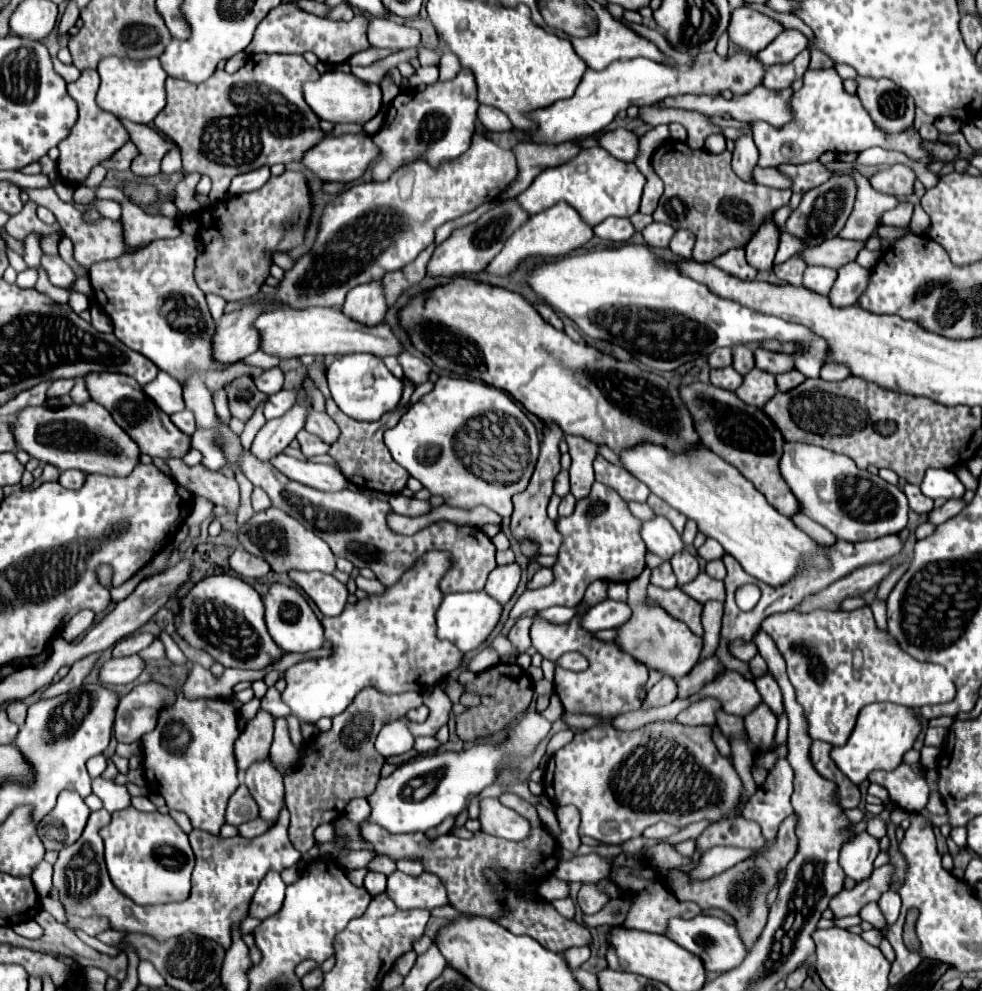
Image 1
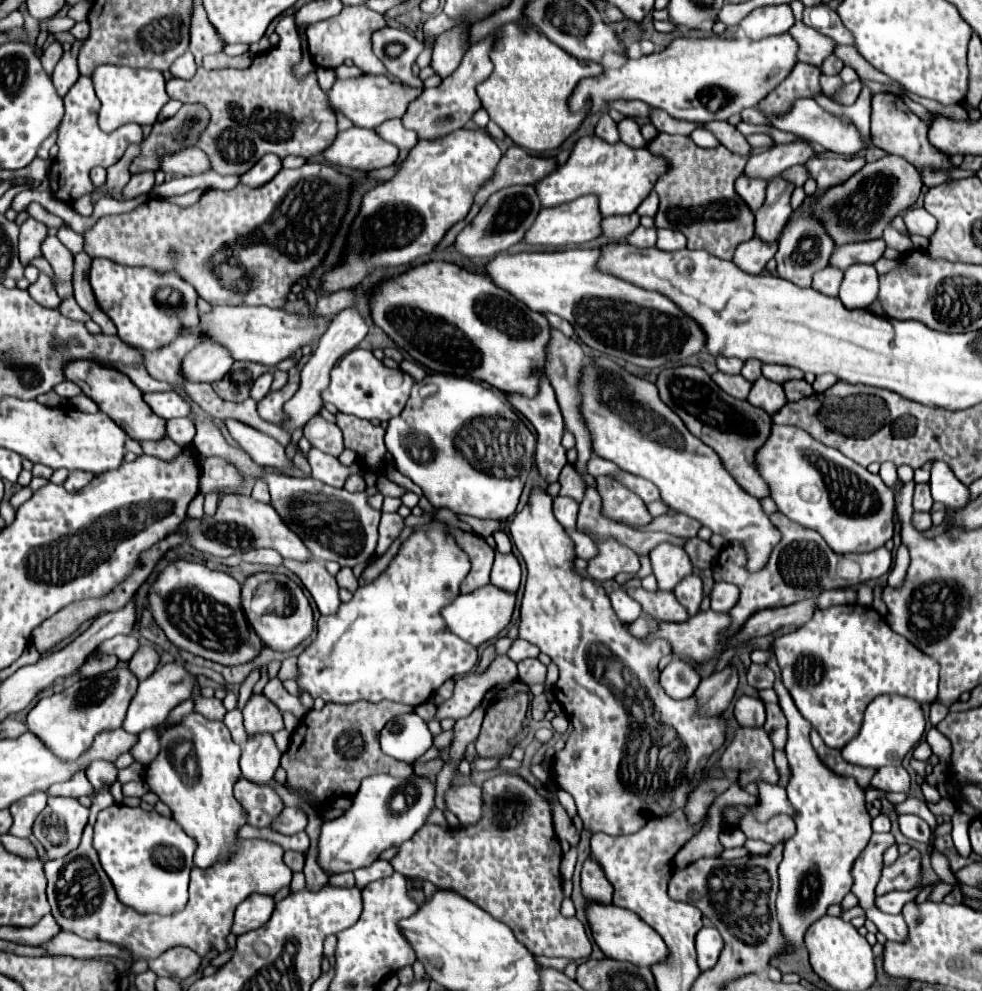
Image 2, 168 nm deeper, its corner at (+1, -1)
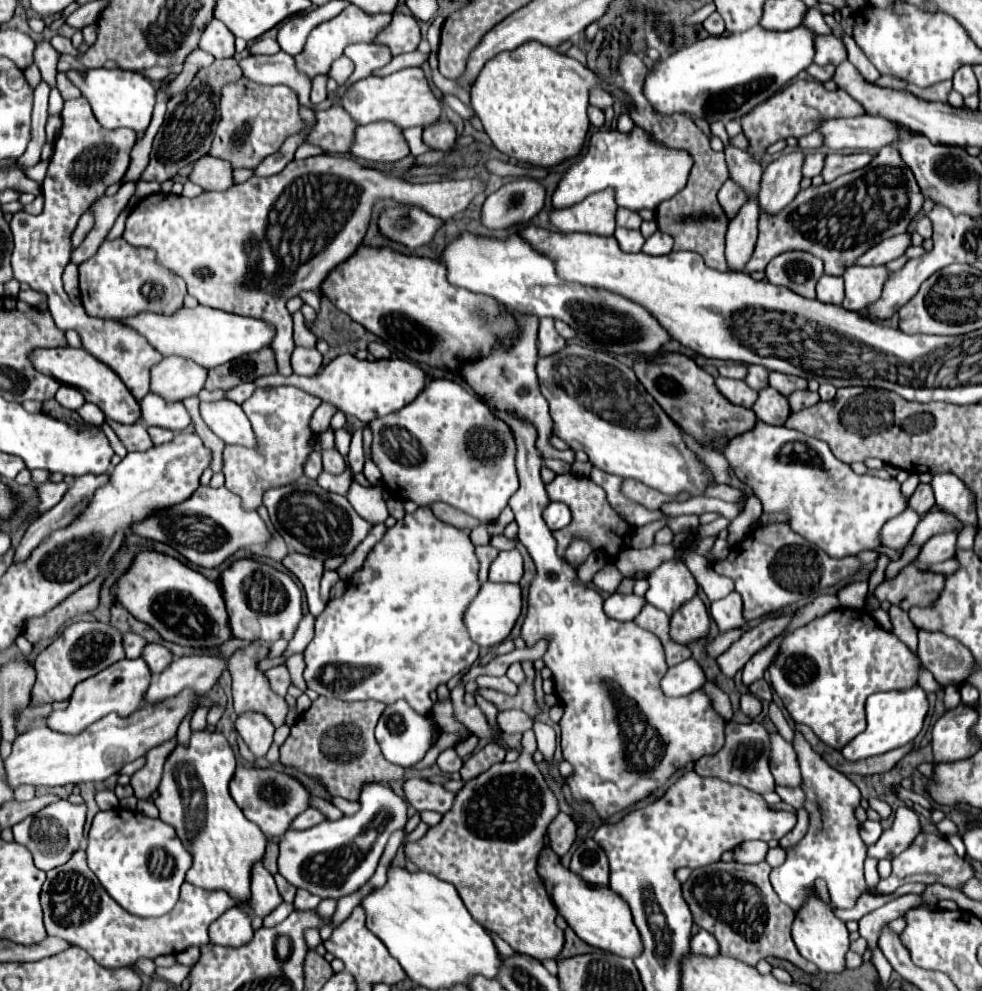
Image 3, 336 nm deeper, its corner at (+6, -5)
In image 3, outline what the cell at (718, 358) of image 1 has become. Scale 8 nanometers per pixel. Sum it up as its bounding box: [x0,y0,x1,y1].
[718,363,746,379]

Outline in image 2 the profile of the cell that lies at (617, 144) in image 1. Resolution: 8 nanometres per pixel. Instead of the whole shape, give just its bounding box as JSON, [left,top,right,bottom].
[595,111,619,143]

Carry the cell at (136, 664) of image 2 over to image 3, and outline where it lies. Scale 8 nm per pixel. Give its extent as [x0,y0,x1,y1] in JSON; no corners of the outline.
[140,643,172,675]

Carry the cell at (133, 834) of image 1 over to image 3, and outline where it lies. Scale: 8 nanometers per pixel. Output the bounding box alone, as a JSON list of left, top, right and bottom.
[86,809,192,917]

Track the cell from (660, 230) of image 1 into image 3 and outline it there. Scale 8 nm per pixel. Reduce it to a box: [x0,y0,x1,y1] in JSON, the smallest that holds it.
[614,227,646,253]

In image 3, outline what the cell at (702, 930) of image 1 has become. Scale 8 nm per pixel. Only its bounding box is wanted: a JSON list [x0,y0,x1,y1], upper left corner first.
[690,929,718,957]

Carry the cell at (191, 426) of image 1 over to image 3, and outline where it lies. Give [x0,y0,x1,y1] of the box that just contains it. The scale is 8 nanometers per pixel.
[148,427,174,445]

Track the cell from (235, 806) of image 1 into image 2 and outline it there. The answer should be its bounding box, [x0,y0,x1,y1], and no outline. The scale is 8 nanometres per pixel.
[235,777,285,827]

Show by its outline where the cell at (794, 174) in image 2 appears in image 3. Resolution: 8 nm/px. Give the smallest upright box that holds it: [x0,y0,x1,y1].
[802,151,824,177]

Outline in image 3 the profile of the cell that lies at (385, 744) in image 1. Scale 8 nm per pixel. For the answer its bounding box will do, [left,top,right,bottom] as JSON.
[376,703,430,769]

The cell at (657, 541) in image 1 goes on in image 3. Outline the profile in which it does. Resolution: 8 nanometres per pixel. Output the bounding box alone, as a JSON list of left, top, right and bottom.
[646,561,696,615]

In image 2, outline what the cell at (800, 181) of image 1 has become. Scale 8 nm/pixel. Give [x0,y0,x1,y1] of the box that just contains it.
[807,157,863,189]

